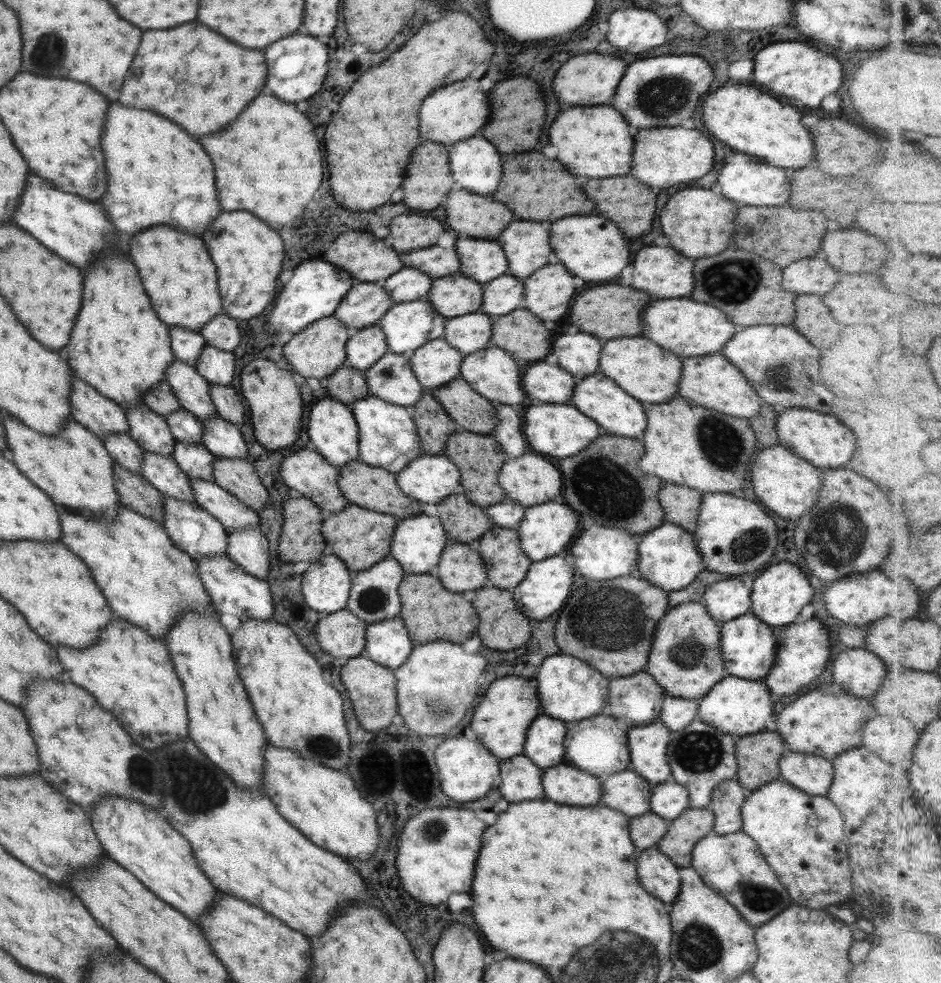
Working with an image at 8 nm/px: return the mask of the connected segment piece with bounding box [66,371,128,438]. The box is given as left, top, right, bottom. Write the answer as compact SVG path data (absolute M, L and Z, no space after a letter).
M70 372L70 391L66 398L70 417L97 438L111 433L126 433L124 409L100 395L92 386Z

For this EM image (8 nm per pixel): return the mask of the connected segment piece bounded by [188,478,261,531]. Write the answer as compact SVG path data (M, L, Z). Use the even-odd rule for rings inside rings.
M189 478L188 483L194 503L218 520L226 531L261 524L261 517L211 480Z

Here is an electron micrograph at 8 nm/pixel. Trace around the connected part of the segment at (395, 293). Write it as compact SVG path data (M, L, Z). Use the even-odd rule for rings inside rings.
M401 268L380 282L393 305L426 300L432 279L411 268Z

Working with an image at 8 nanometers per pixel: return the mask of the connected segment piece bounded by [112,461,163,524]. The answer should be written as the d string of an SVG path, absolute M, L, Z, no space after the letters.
M112 462L112 479L118 502L123 506L162 524L163 495L139 473L133 474Z

